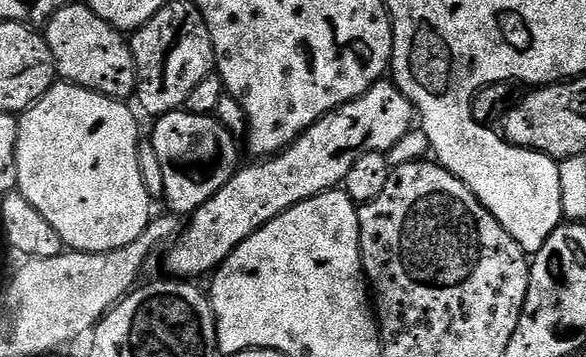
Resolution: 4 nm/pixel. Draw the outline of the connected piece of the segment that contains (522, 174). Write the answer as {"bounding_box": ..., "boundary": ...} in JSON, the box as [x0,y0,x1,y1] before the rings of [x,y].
{"bounding_box":[461,123,563,256],"boundary":[[[470,123],[470,174],[461,175],[467,186],[484,204],[484,208],[520,244],[528,256],[536,255],[552,236],[557,226],[563,225],[560,204],[560,172],[554,159],[525,150],[506,141],[497,129]]]}

